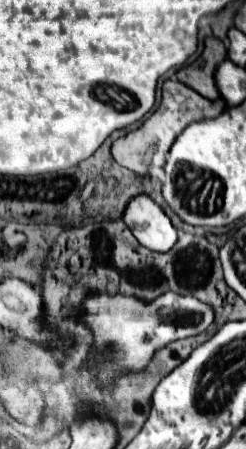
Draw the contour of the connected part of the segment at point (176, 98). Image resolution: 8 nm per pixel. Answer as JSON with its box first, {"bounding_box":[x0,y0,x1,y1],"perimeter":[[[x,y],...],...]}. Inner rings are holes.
{"bounding_box":[112,79,226,175],"perimeter":[[[166,79],[162,85],[162,103],[158,105],[158,109],[138,129],[128,131],[124,137],[118,137],[112,143],[112,155],[118,165],[122,165],[138,175],[146,175],[152,165],[158,165],[158,167],[164,165],[170,145],[186,129],[186,125],[190,125],[192,121],[218,117],[224,109],[226,109],[224,99],[210,101],[210,99],[202,97],[200,93],[196,93],[194,89],[186,87],[184,83],[180,83],[176,79]]]}

